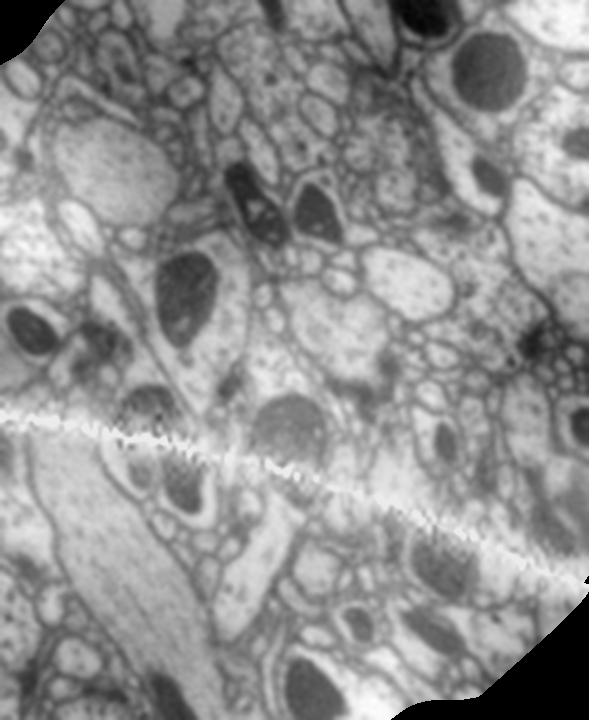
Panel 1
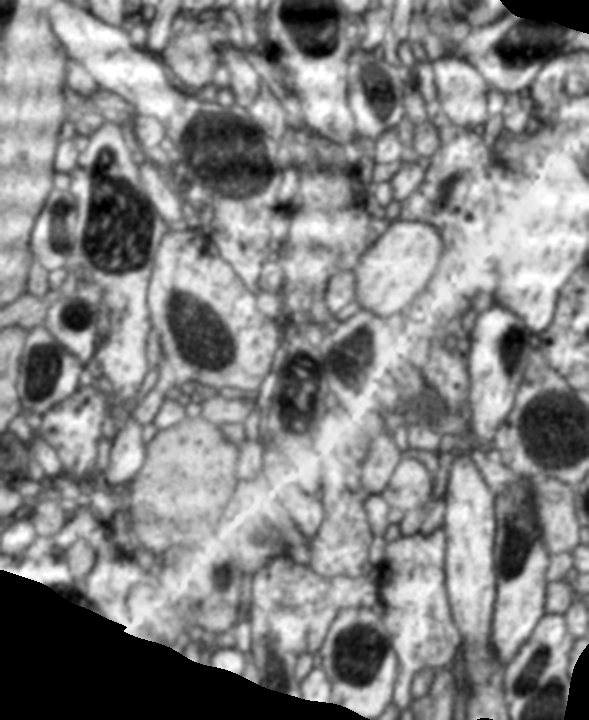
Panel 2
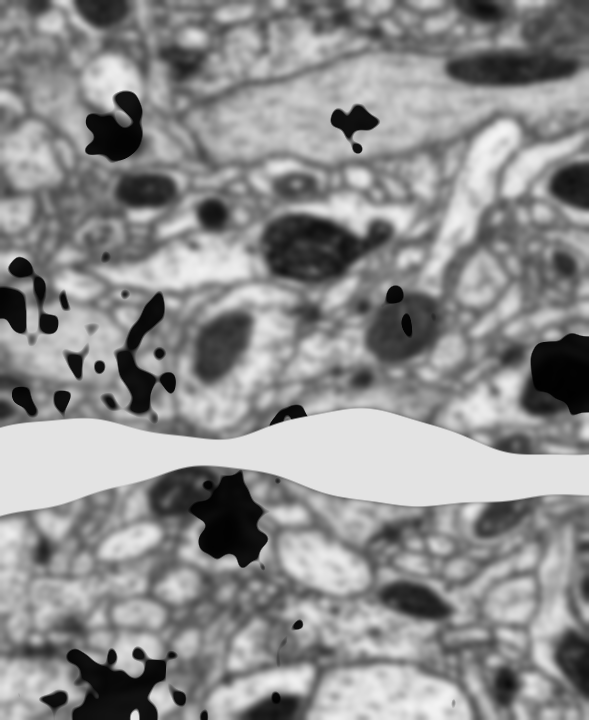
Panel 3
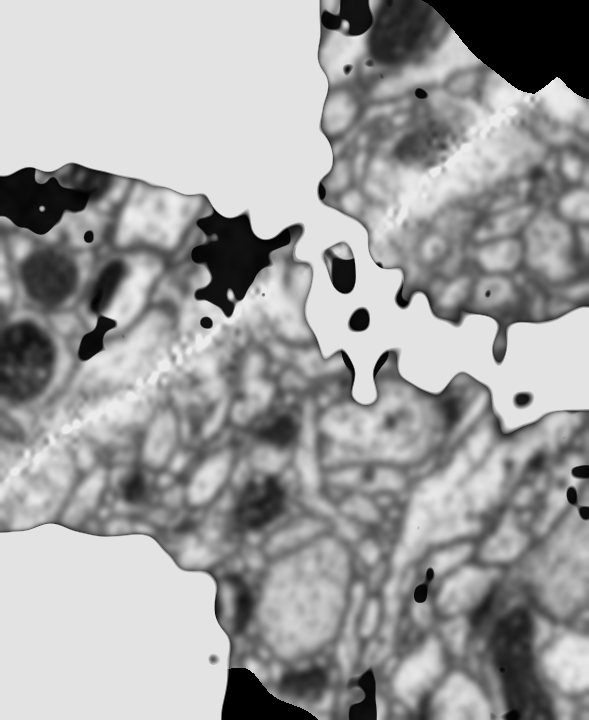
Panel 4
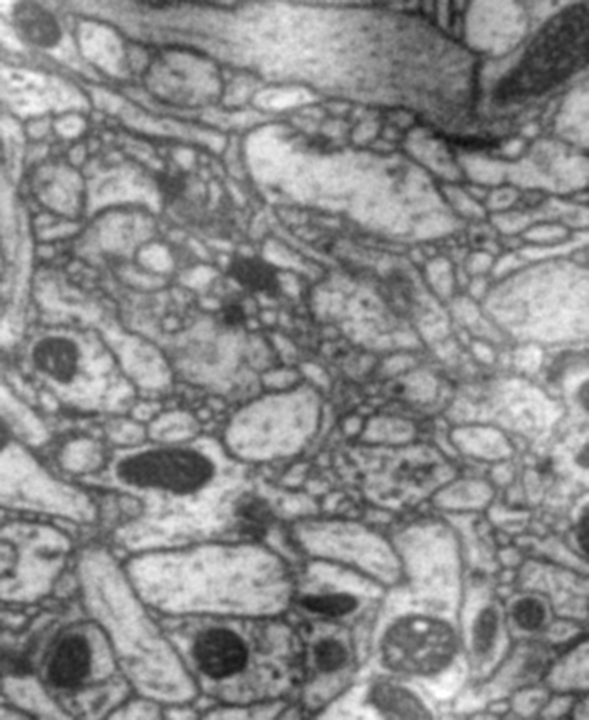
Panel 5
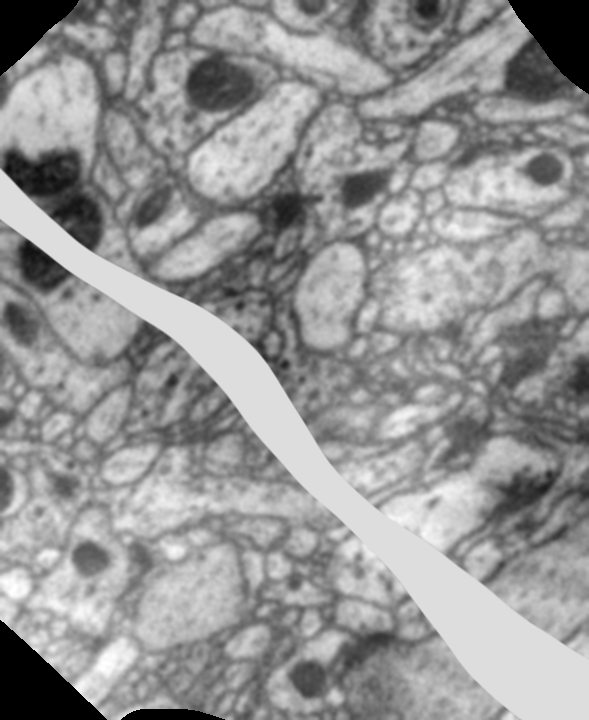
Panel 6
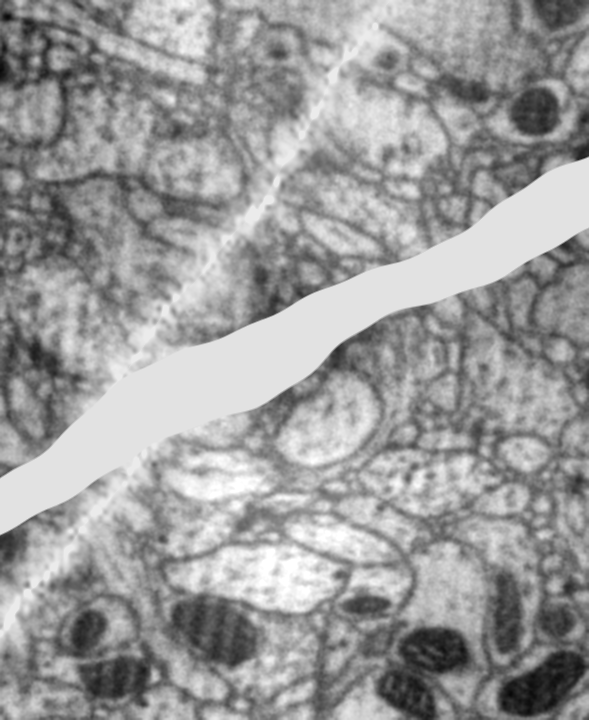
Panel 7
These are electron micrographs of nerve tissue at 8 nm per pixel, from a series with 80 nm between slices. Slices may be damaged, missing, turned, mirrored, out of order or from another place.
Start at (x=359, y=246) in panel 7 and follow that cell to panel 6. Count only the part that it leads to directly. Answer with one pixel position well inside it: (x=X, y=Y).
(x=406, y=419)

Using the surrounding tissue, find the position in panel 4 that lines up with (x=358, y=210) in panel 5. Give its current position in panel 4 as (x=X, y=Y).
(x=466, y=467)

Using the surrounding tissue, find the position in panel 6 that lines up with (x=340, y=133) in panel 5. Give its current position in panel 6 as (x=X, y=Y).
(x=498, y=526)

